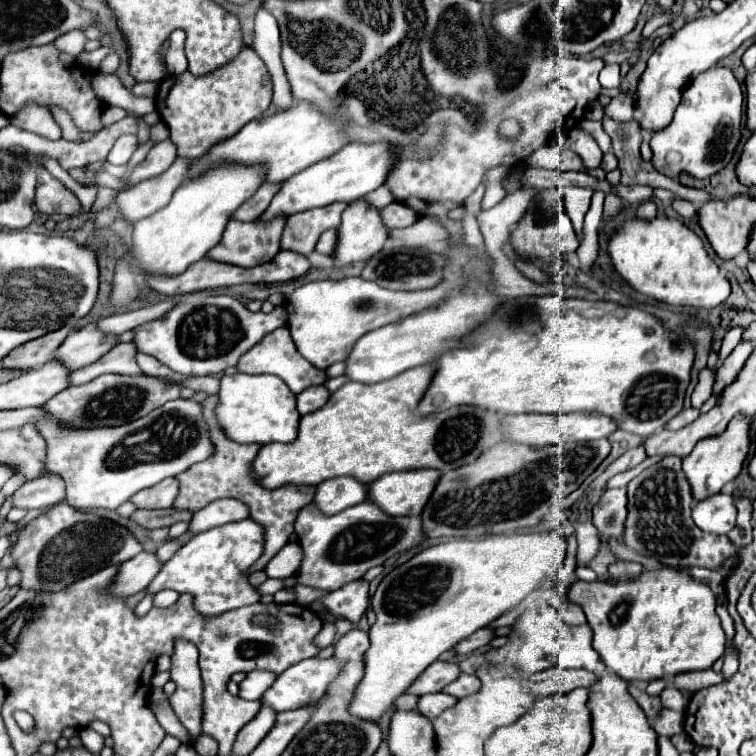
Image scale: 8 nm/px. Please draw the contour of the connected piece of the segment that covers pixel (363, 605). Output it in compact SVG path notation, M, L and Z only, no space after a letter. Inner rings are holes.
M359 578L335 592L329 592L325 598L325 606L329 606L333 614L357 624L369 606L369 582Z

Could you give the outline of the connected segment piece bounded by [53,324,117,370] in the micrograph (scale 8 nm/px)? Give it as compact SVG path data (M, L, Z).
M87 324L85 328L71 332L65 342L55 350L53 360L61 362L67 370L79 370L89 362L101 358L117 344L117 336L103 334L95 328L95 324Z

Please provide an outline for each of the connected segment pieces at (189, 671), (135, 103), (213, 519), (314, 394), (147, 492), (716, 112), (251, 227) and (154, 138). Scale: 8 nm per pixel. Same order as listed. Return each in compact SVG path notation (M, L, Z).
M185 640L175 642L175 650L171 656L171 680L177 684L177 690L171 694L169 702L173 712L179 716L183 726L189 730L191 738L195 740L201 734L201 702L203 702L203 692L201 692L201 676L199 676L199 652L197 646Z
M97 70L97 74L93 74L93 90L107 106L119 106L141 116L155 110L155 100L133 96L115 74L105 74Z
M217 500L205 506L203 510L195 512L191 522L189 522L189 532L199 534L209 528L227 524L227 522L237 522L247 518L247 506L235 500Z
M311 386L297 394L297 410L301 416L315 412L327 402L327 398L329 398L329 390L325 386Z
M165 478L163 482L151 486L151 488L145 488L137 494L133 494L131 502L141 510L141 508L147 508L147 510L155 510L155 508L171 508L173 504L173 498L177 496L177 480L175 478Z
M713 66L711 70L707 70L705 74L699 74L685 90L683 90L683 98L681 104L675 110L675 118L673 122L661 130L661 134L651 134L651 150L653 150L653 166L669 176L677 176L681 172L687 172L695 178L707 178L715 172L719 172L731 158L735 152L735 146L741 138L741 130L739 130L739 122L741 122L741 106L743 106L743 94L741 94L741 86L737 82L737 78L733 76L731 68L725 66Z
M275 218L269 224L231 220L225 226L221 244L217 244L215 248L211 248L205 258L217 260L217 262L225 262L225 264L237 264L237 266L243 266L243 268L265 264L265 262L269 262L279 252L279 238L281 238L283 226L285 226L285 218Z
M157 122L155 126L149 126L149 138L153 144L169 140L169 128L165 126L165 122Z

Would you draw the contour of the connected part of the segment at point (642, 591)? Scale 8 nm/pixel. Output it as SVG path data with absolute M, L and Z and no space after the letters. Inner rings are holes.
M679 570L643 572L641 576L627 582L619 582L615 586L599 580L597 582L575 580L567 596L569 600L579 602L583 606L587 622L595 634L593 648L597 650L605 666L627 682L637 680L651 682L657 678L673 678L683 672L707 670L725 652L727 638L721 628L721 620L715 614L715 596L711 594L707 584Z

